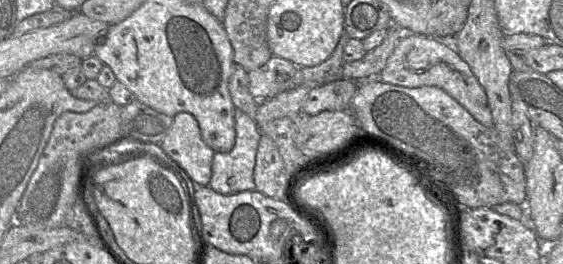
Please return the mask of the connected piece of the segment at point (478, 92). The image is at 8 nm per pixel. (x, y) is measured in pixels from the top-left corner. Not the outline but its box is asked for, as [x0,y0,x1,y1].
[379,33,493,127]

